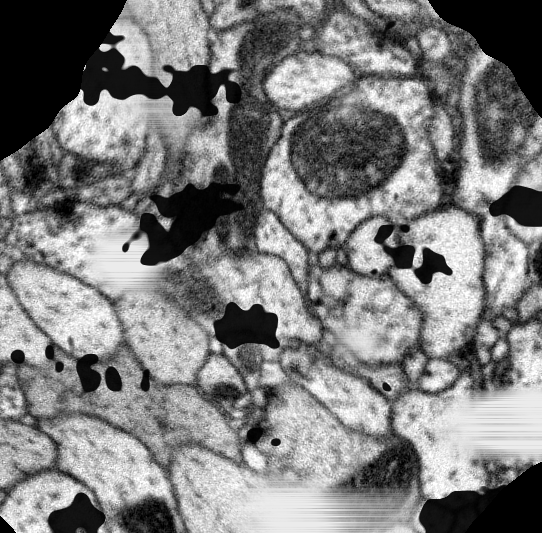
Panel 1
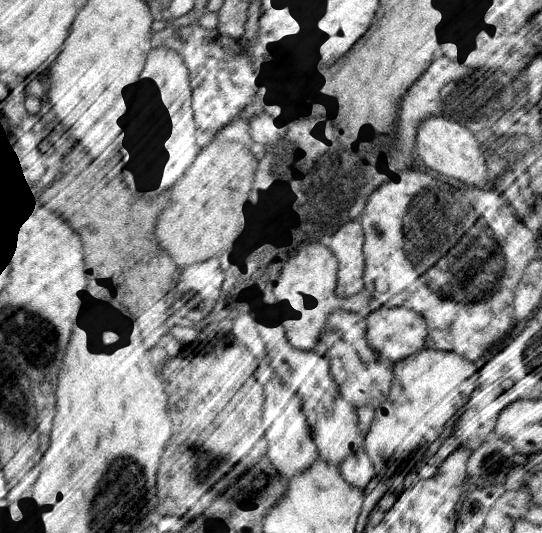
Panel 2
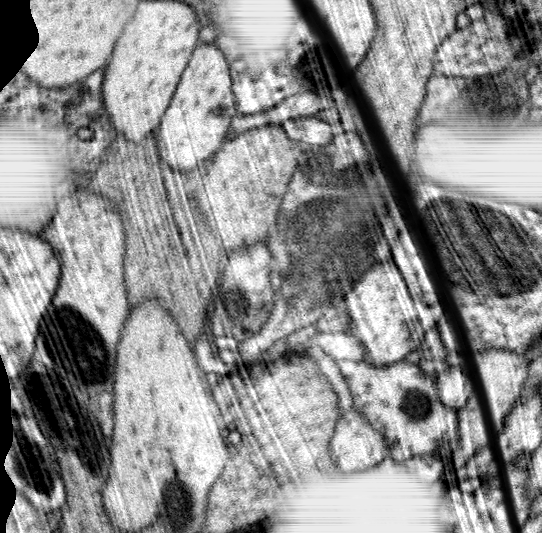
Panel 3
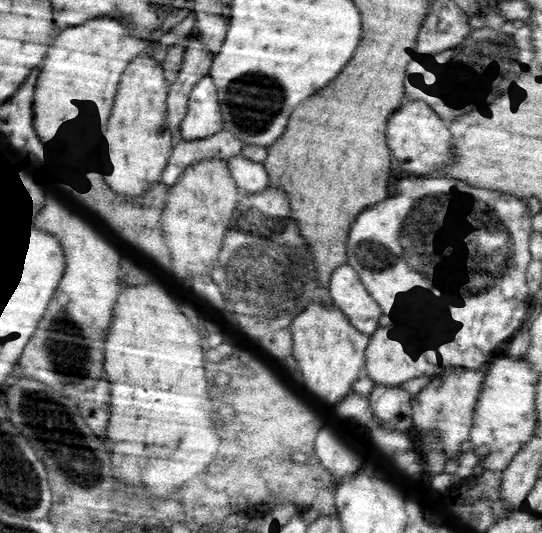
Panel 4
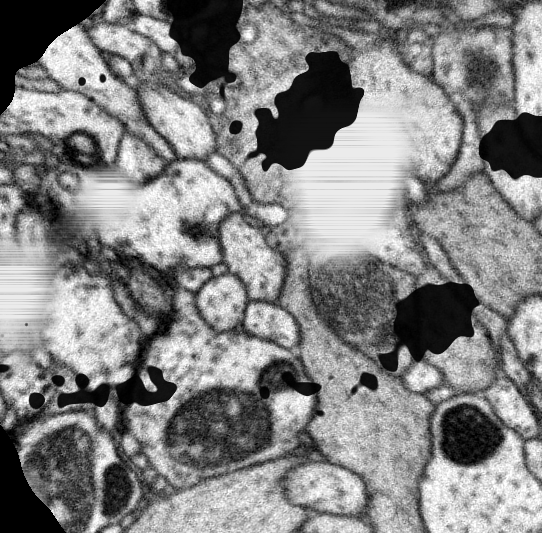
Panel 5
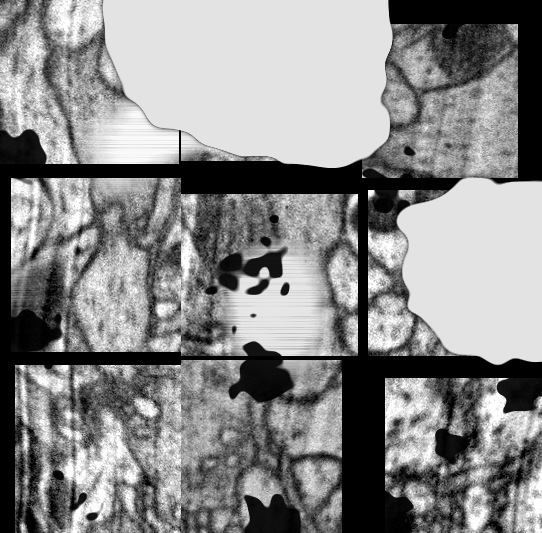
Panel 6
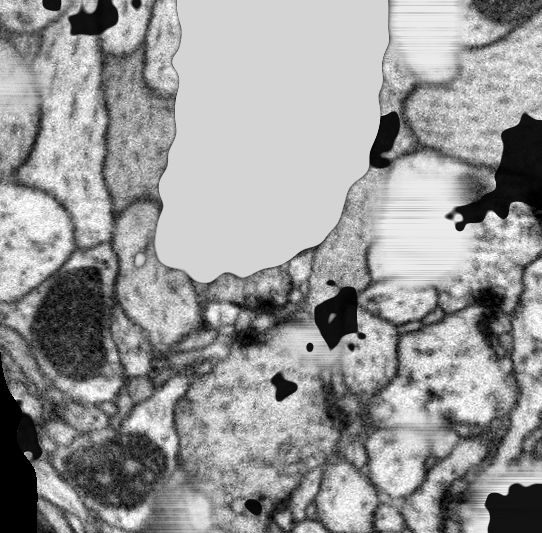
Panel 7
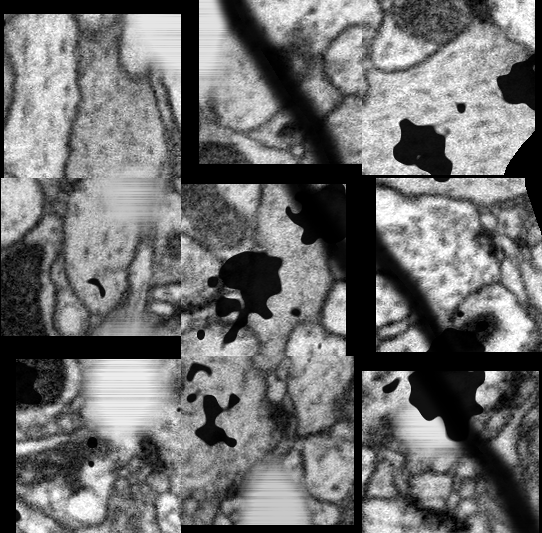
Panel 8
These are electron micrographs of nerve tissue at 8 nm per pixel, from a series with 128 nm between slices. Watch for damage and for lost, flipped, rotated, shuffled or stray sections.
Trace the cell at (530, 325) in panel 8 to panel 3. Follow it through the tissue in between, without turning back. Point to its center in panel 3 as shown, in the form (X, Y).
(527, 424)

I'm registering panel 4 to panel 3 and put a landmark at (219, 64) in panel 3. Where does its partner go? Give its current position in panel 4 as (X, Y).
(150, 94)

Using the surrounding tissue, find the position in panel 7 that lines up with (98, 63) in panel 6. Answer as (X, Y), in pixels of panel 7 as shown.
(136, 89)

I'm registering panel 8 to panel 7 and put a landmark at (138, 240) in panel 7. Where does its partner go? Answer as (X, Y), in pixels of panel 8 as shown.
(89, 219)

